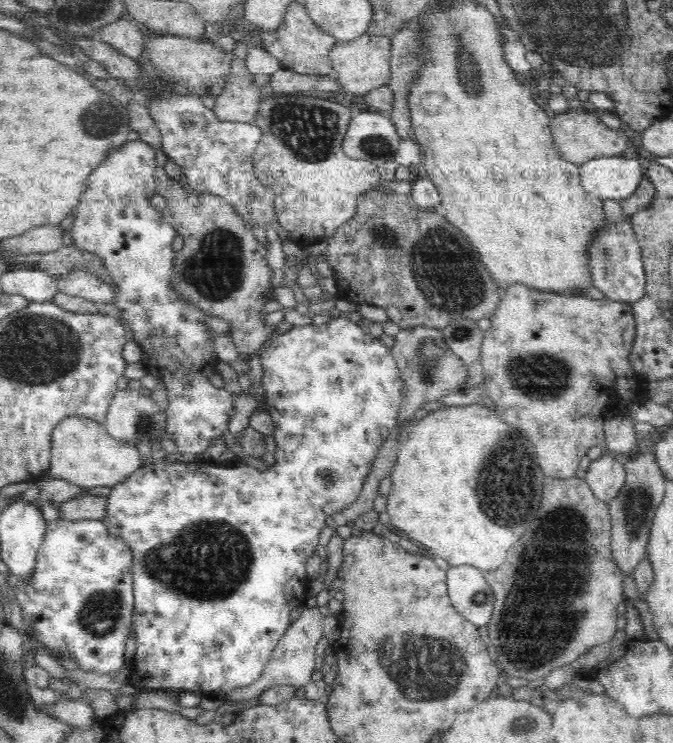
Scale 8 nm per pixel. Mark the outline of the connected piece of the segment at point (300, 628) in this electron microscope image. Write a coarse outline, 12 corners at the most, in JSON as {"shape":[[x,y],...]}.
{"shape":[[305,608],[290,624],[260,678],[222,694],[257,698],[274,685],[296,688],[319,666],[325,616]]}

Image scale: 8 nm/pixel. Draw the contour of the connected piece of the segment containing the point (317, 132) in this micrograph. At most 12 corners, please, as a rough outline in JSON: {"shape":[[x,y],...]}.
{"shape":[[261,100],[255,175],[292,242],[332,236],[380,187],[341,144],[352,110]]}

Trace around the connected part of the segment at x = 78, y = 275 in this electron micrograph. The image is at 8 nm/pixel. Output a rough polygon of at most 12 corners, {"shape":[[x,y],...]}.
{"shape":[[90,272],[56,278],[57,290],[92,302],[109,303],[113,289]]}

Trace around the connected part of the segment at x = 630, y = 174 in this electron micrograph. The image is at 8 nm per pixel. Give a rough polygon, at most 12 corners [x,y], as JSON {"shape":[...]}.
{"shape":[[632,154],[580,165],[581,185],[600,200],[620,201],[645,177]]}

